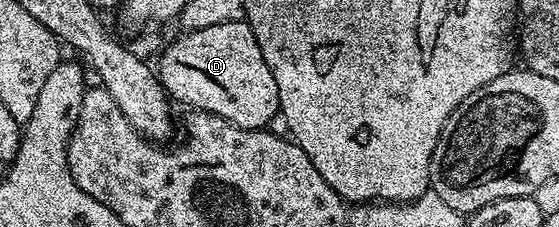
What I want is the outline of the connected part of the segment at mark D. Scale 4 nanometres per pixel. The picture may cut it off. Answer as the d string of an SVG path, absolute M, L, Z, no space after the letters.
M247 21L217 23L214 27L202 27L181 34L177 41L169 40L165 44L158 57L160 86L173 102L181 101L192 111L213 113L243 129L262 129L271 126L272 120L277 120L280 111L278 83L274 83L274 75L270 67L266 67L262 47L258 47L258 39L254 39L254 31Z

